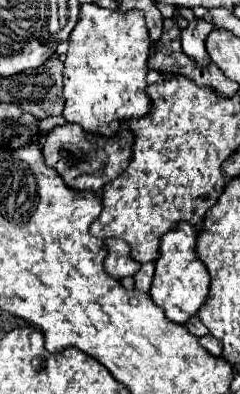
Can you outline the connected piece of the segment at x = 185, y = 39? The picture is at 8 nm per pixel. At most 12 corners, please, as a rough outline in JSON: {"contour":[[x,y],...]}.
{"contour":[[193,20],[181,32],[183,52],[205,68],[205,38],[213,22]]}

